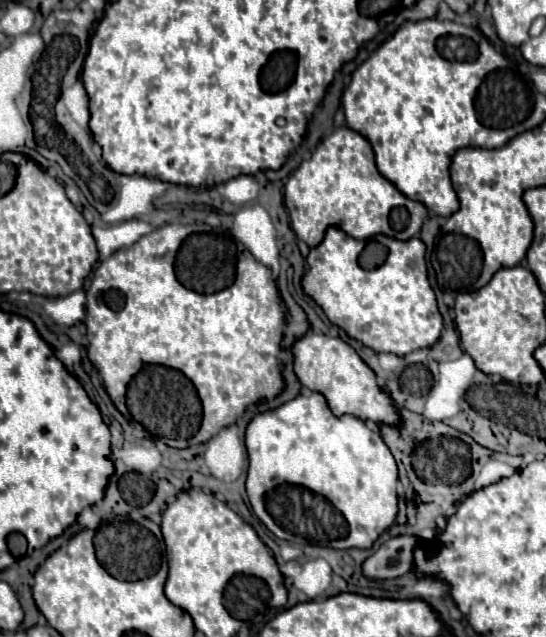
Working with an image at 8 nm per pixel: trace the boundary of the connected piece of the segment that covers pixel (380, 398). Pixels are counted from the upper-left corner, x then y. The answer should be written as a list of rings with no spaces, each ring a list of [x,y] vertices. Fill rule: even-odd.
[[[306,333],[304,337],[298,337],[292,345],[294,355],[294,373],[300,379],[302,387],[308,387],[310,391],[318,391],[326,397],[326,403],[334,415],[354,415],[360,419],[370,419],[374,423],[398,423],[396,407],[388,393],[382,393],[382,389],[376,383],[376,375],[366,363],[358,357],[358,353],[344,343],[338,337],[330,335],[316,335]]]

